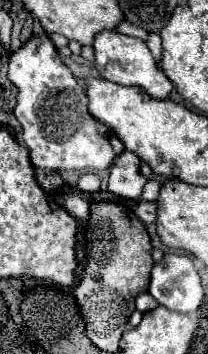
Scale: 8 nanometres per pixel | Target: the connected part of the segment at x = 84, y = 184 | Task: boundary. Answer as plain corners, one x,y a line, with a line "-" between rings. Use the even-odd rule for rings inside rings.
84,172
78,178
78,188
82,192
98,192
100,190
100,176
94,172

